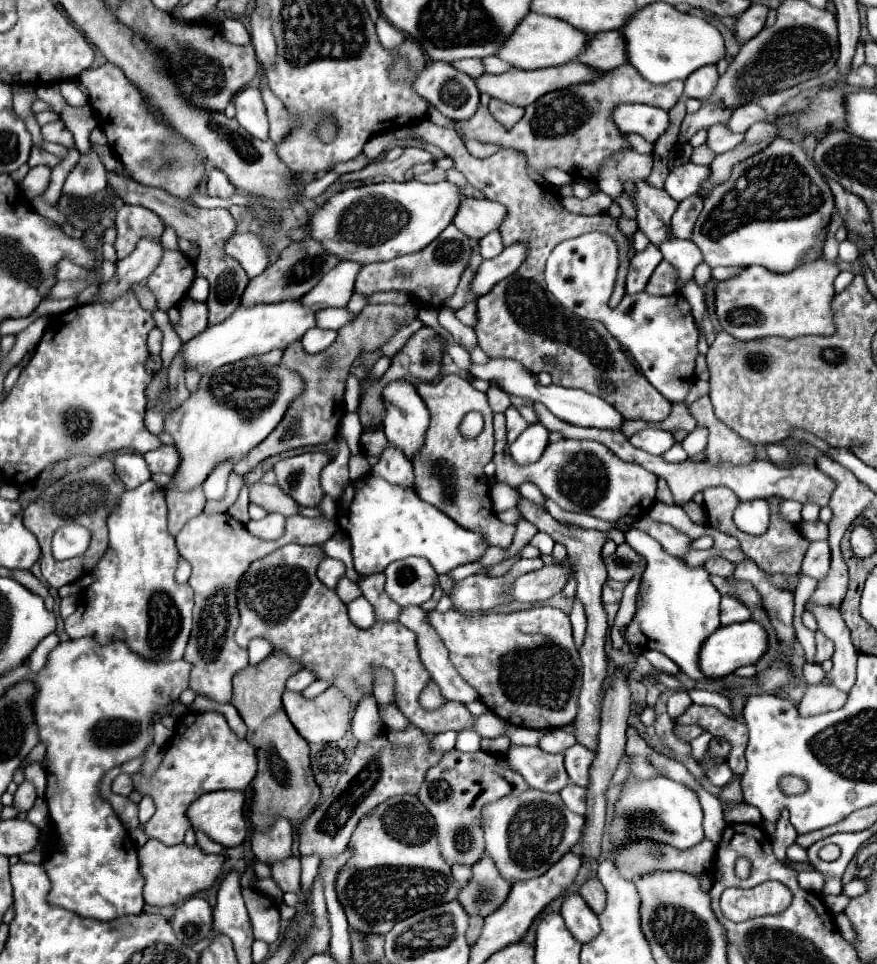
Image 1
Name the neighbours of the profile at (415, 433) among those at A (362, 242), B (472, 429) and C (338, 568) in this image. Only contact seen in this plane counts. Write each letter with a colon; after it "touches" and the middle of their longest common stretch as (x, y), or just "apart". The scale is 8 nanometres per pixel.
A: apart
B: apart
C: apart

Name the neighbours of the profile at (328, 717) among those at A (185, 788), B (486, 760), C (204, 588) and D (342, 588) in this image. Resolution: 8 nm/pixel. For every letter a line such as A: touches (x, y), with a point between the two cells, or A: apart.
A: apart
B: apart
C: apart
D: apart

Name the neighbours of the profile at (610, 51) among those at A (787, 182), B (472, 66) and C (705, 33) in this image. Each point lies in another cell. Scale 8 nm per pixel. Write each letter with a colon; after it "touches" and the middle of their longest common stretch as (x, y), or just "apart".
A: apart
B: apart
C: touches (624, 44)

